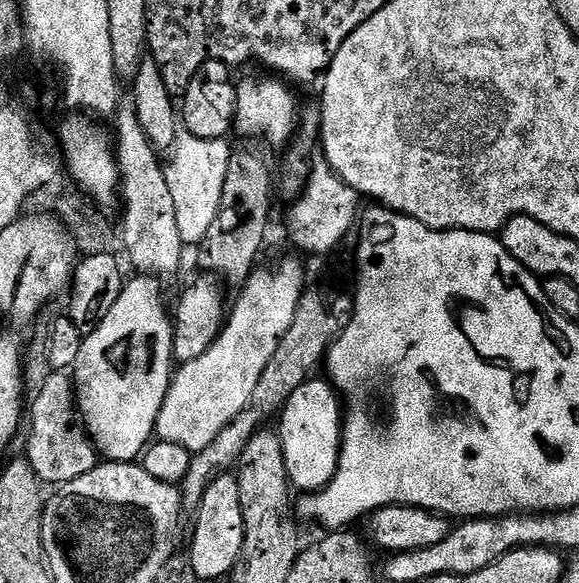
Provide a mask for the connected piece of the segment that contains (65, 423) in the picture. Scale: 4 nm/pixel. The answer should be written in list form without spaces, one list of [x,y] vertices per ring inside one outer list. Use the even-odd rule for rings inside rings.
[[[65,370],[50,371],[50,376],[41,384],[37,397],[33,400],[33,409],[27,412],[27,428],[29,424],[29,453],[27,459],[35,474],[41,479],[42,485],[60,486],[87,474],[99,463],[99,453],[93,446],[93,441],[85,425],[79,419],[77,411],[77,397],[70,373]]]

